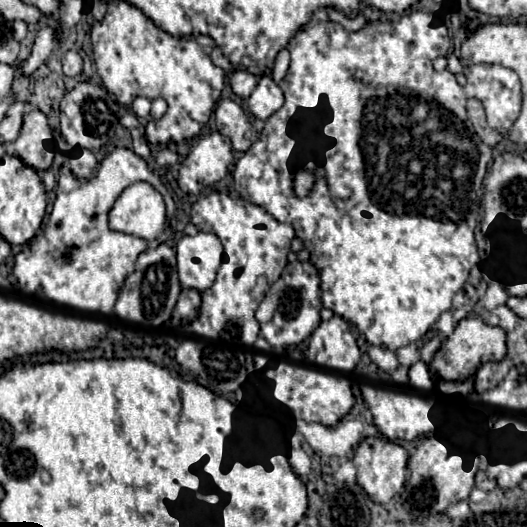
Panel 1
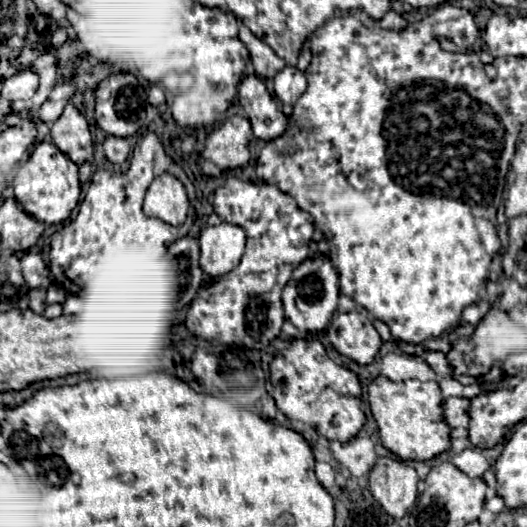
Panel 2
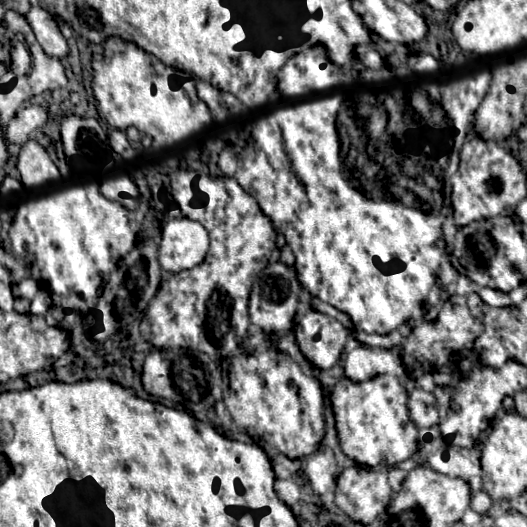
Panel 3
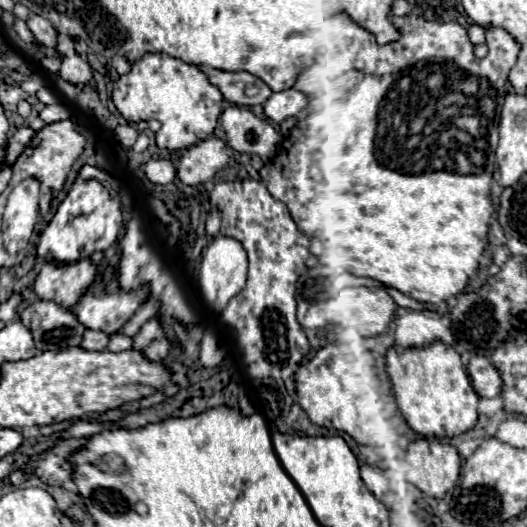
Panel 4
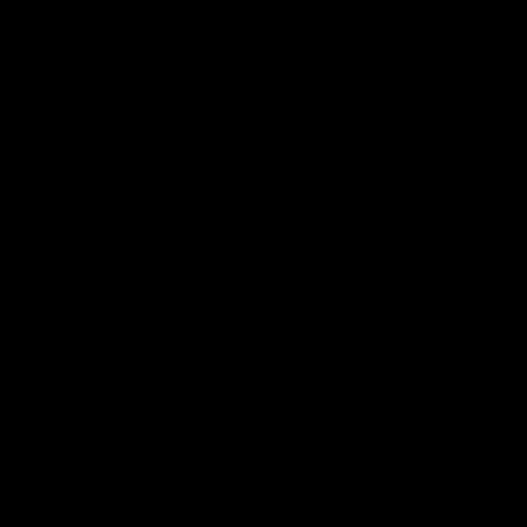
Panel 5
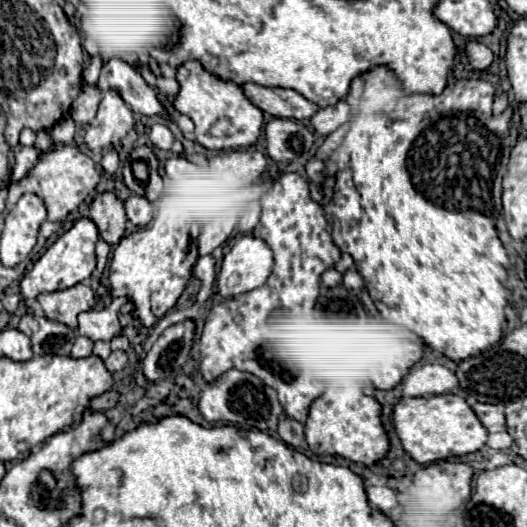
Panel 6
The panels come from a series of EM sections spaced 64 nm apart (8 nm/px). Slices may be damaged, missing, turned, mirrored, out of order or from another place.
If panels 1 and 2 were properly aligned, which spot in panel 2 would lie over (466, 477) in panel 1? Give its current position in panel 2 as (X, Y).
(471, 499)

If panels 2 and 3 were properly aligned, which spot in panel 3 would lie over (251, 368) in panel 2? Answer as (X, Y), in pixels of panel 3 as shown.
(206, 372)

